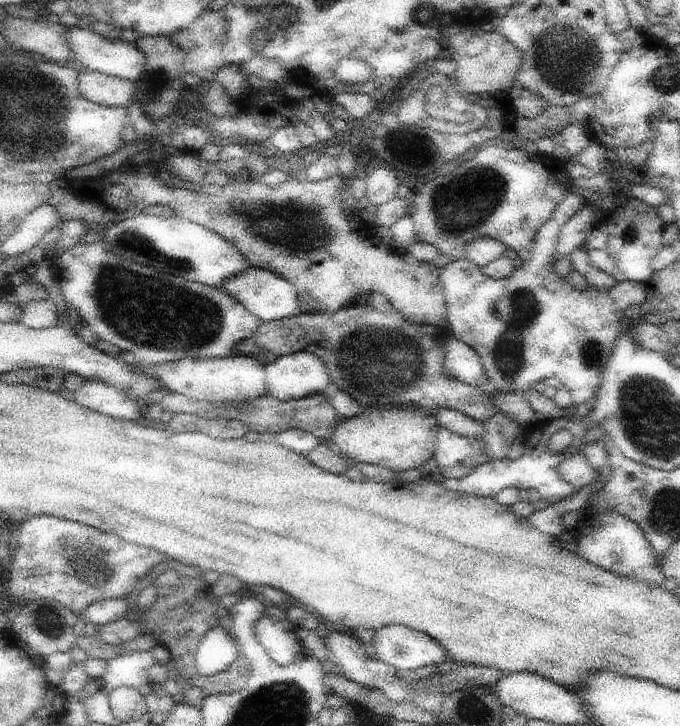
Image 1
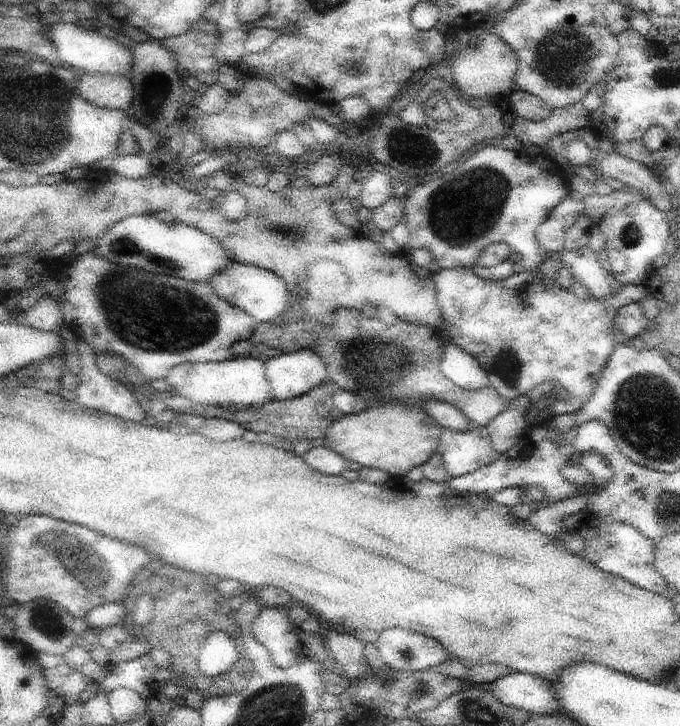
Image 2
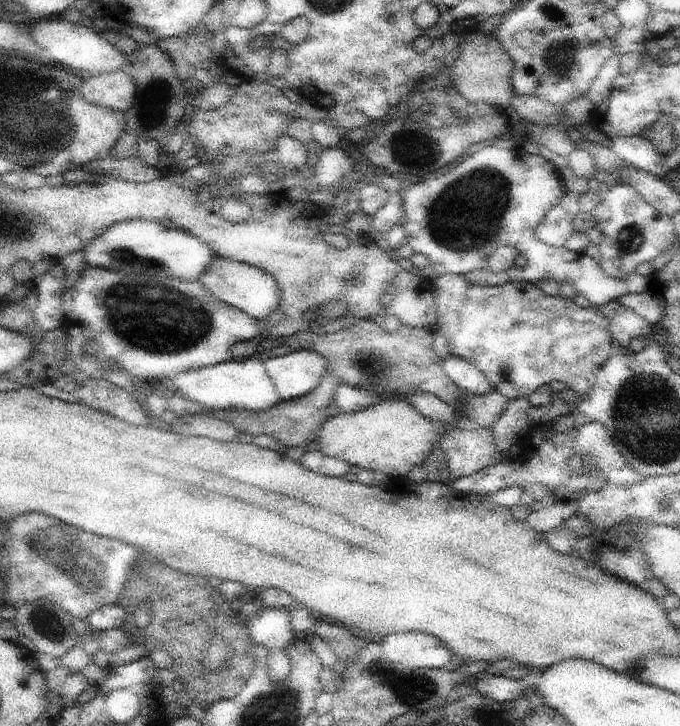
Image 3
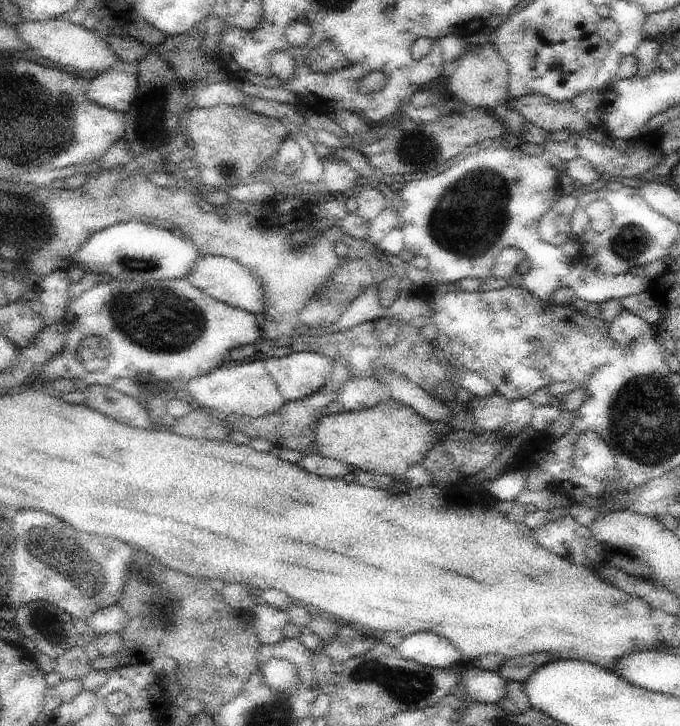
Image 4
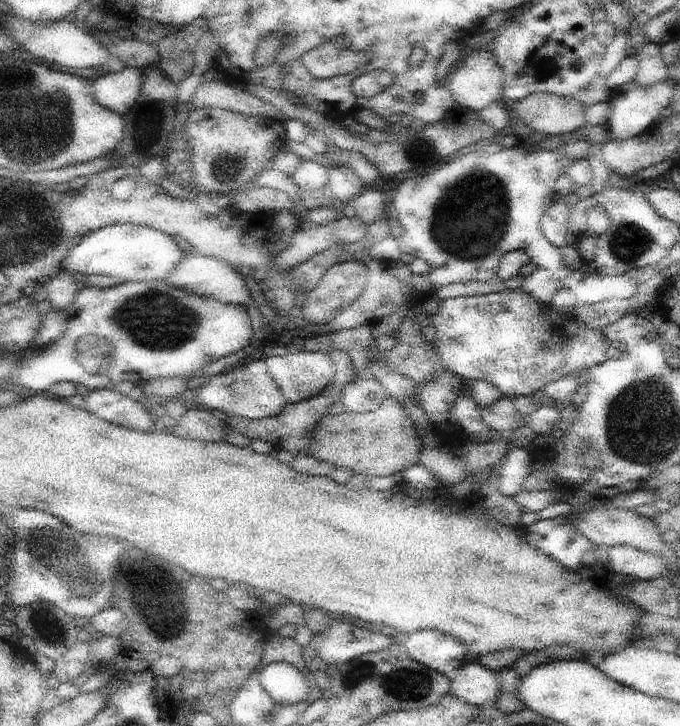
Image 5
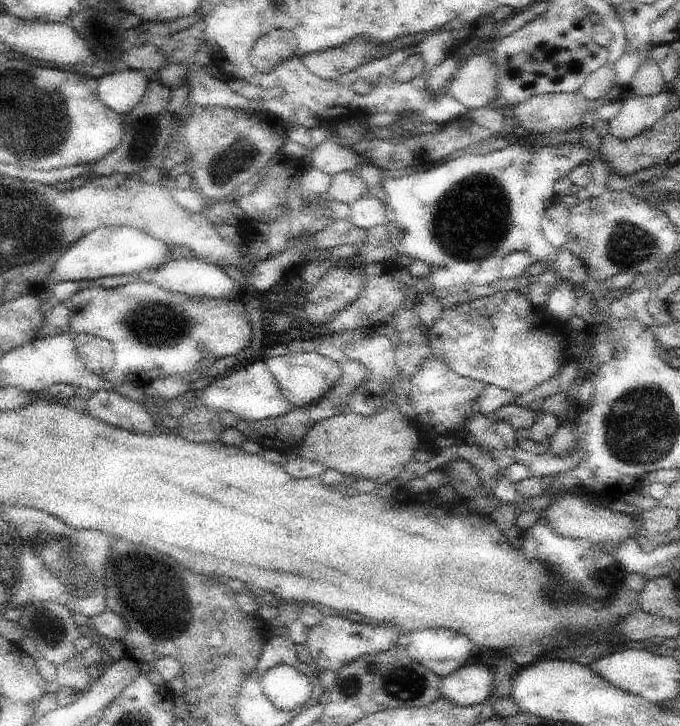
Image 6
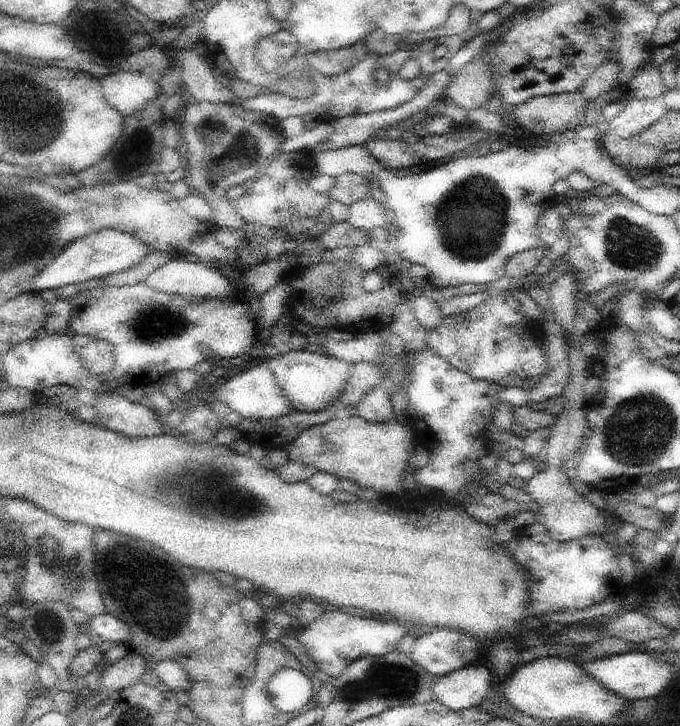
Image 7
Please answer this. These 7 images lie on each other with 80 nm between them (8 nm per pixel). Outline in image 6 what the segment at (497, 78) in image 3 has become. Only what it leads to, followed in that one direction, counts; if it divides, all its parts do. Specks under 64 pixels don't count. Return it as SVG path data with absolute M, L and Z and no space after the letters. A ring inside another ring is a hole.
M484 53L470 55L464 60L446 88L448 94L468 110L486 107L497 98L498 89L497 66Z

